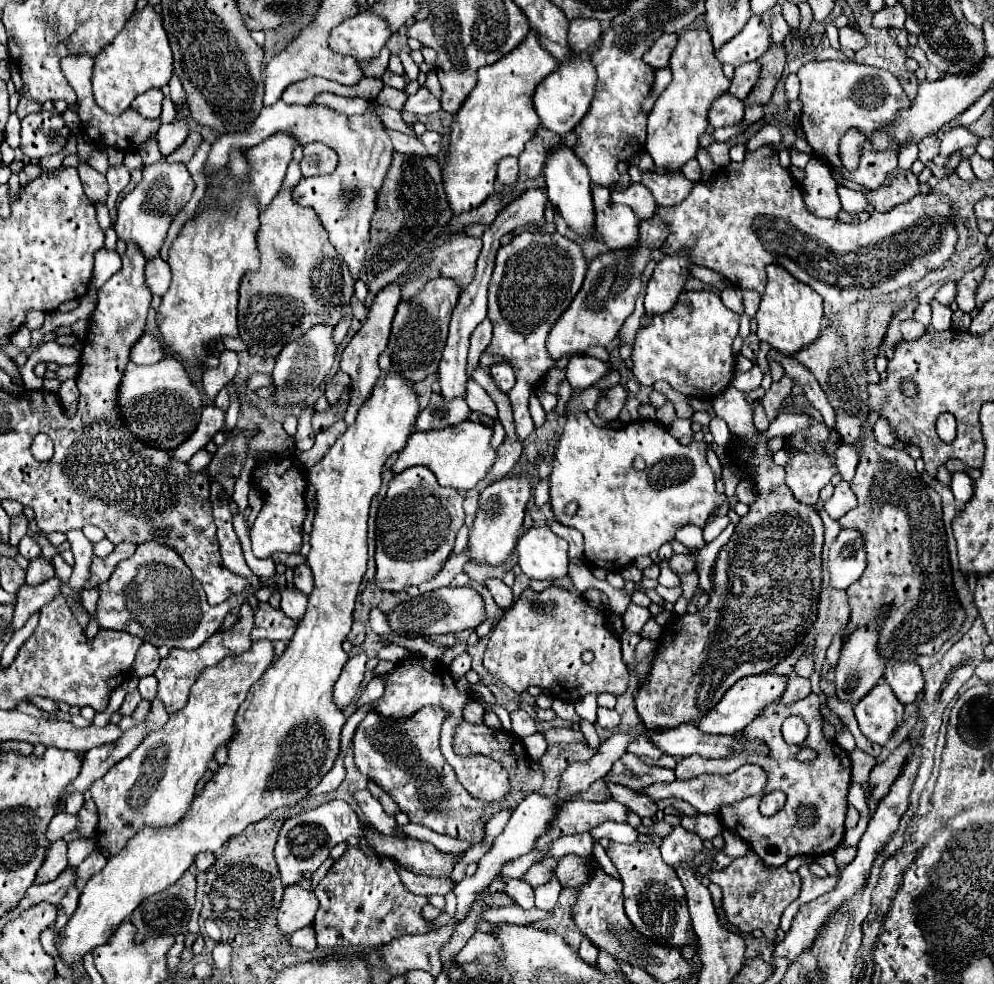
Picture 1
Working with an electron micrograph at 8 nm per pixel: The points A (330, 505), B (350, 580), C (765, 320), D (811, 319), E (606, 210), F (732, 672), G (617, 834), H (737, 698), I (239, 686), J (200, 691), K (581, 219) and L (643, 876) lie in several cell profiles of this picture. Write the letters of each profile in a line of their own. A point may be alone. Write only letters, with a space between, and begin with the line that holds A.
A B
C D
E
F
G
H
I J
K
L

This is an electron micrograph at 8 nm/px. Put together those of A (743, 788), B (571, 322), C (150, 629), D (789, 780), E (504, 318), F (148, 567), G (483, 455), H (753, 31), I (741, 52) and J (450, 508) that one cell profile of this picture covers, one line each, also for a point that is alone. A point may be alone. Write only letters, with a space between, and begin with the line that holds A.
A
B
C F
D
E
G
H I
J

